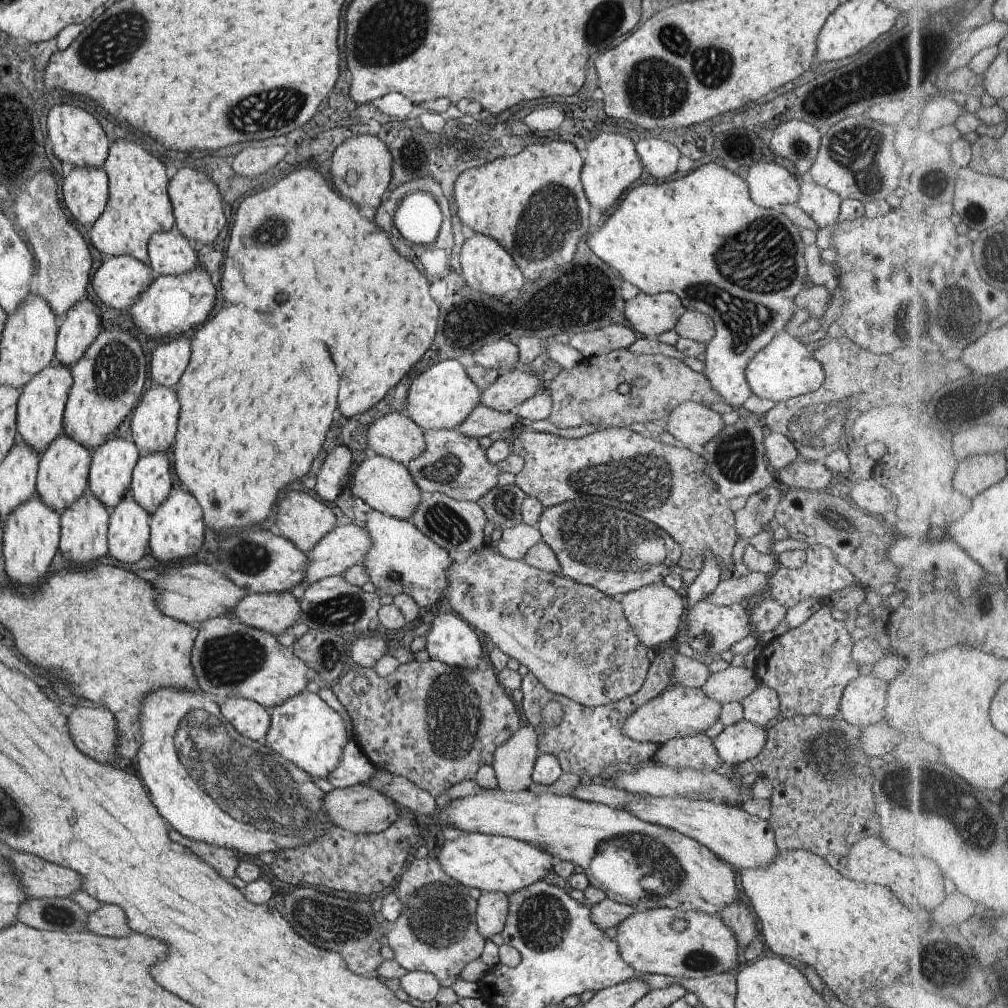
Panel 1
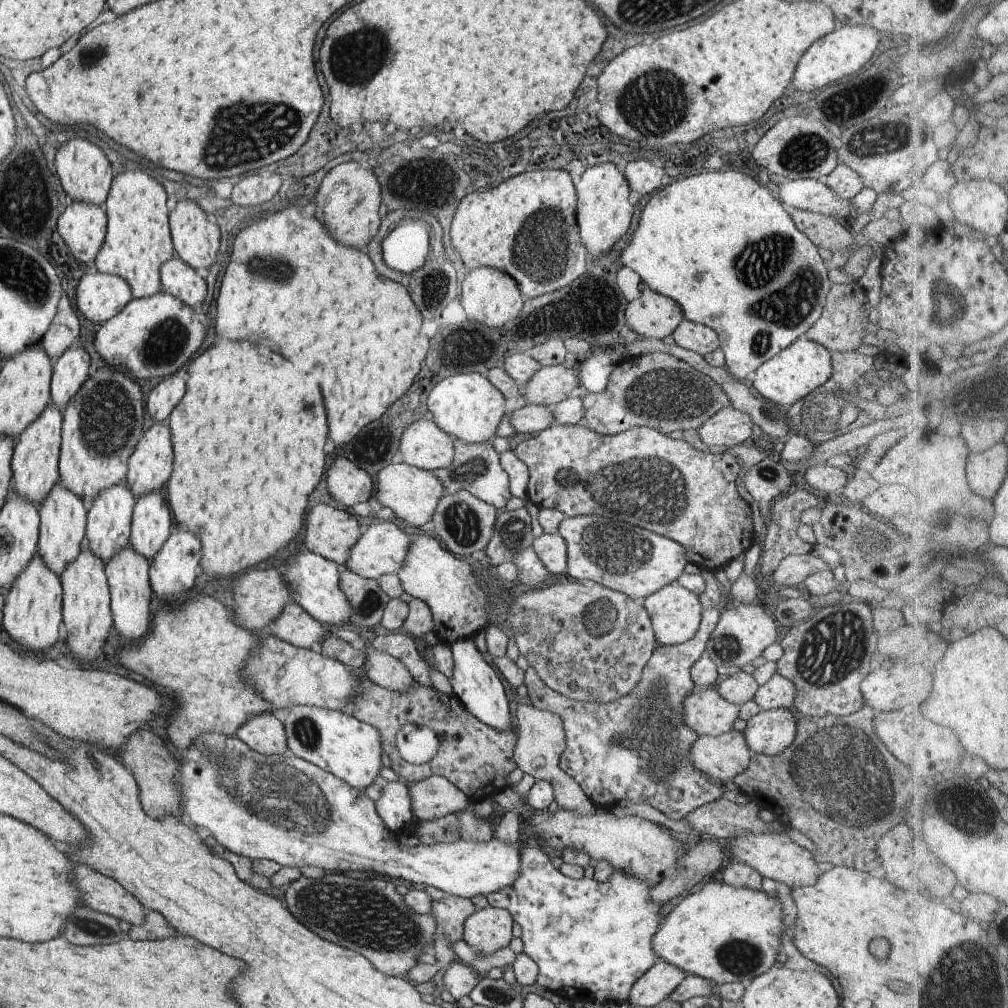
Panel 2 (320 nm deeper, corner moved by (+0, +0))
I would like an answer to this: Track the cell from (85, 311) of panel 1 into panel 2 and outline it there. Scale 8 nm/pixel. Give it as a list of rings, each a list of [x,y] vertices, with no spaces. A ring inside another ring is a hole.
[[[78,342],[58,356],[54,364],[54,375],[51,376],[51,405],[63,412],[74,398],[74,394],[87,380],[88,366],[89,355]]]

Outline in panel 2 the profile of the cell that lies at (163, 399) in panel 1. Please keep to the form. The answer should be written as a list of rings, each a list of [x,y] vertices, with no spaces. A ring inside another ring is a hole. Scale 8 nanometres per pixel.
[[[167,422],[153,423],[148,430],[143,432],[127,461],[124,483],[135,500],[145,493],[159,490],[165,484],[172,471],[172,460],[170,430],[167,427]]]

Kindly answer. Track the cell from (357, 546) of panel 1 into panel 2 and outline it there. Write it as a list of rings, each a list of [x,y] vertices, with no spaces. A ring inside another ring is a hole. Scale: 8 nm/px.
[[[383,521],[365,527],[348,552],[346,563],[340,569],[347,569],[363,578],[375,580],[383,575],[397,575],[404,564],[412,540],[412,536],[407,536],[393,522]]]

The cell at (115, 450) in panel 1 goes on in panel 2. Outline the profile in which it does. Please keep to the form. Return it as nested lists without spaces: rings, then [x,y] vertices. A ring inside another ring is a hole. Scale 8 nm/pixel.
[[[124,482],[103,489],[87,504],[83,546],[105,564],[115,553],[128,545],[130,516],[135,498]]]

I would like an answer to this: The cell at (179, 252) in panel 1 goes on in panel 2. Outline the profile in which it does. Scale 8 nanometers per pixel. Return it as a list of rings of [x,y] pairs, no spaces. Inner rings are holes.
[[[177,256],[164,262],[158,270],[160,291],[177,297],[185,306],[196,308],[205,298],[205,281]]]

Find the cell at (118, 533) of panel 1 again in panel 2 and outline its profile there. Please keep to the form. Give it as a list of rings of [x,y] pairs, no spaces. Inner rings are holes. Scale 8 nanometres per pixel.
[[[127,545],[115,553],[105,564],[104,573],[110,596],[110,613],[112,626],[115,632],[125,640],[143,639],[150,629],[149,604],[151,604],[150,582],[148,577],[148,564],[146,558],[136,553]]]

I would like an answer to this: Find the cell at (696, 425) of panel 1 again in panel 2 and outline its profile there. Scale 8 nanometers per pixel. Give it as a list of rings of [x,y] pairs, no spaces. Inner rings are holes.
[[[725,407],[712,414],[697,428],[698,436],[710,448],[752,442],[750,416],[733,407]]]

